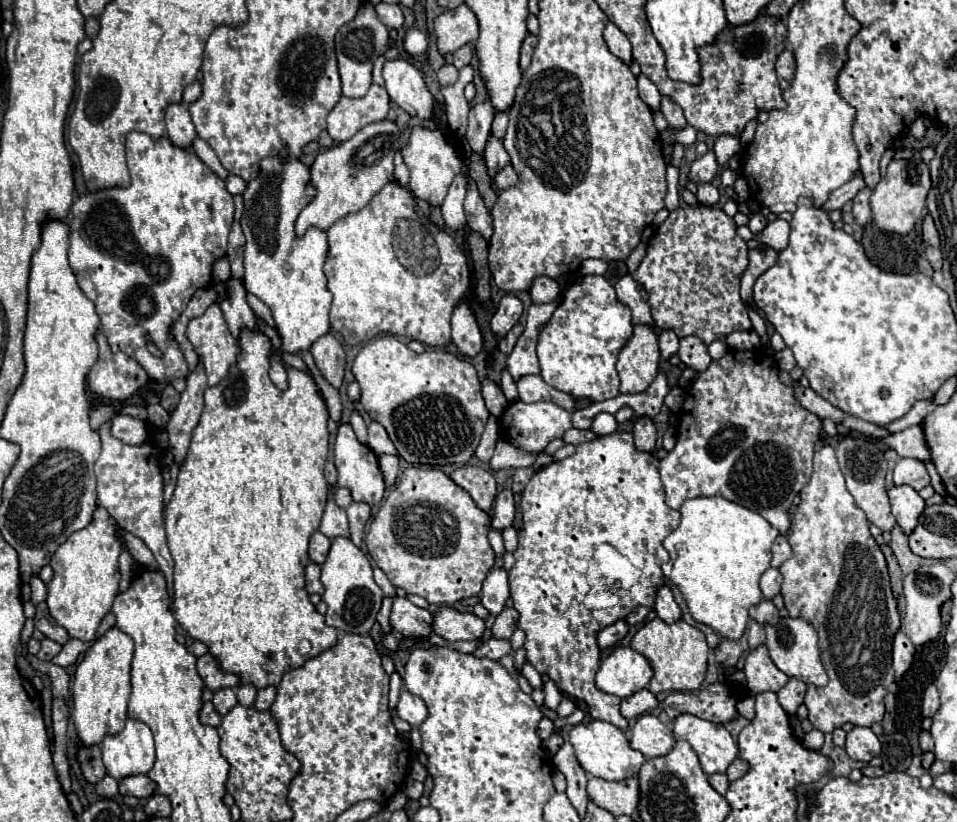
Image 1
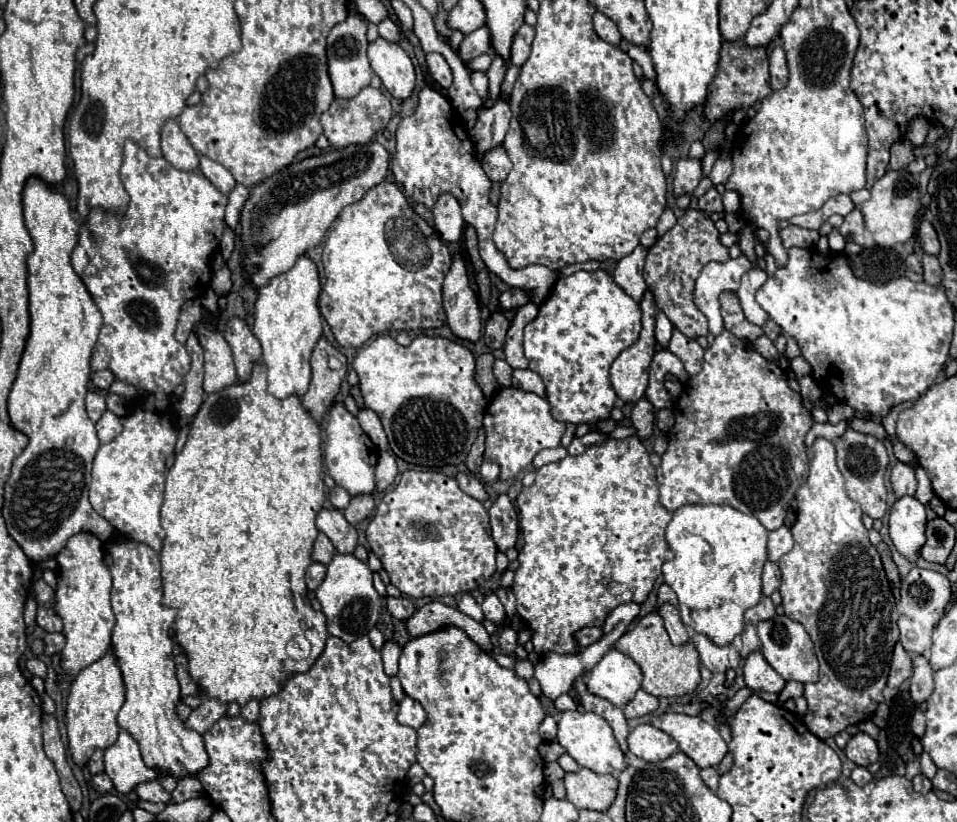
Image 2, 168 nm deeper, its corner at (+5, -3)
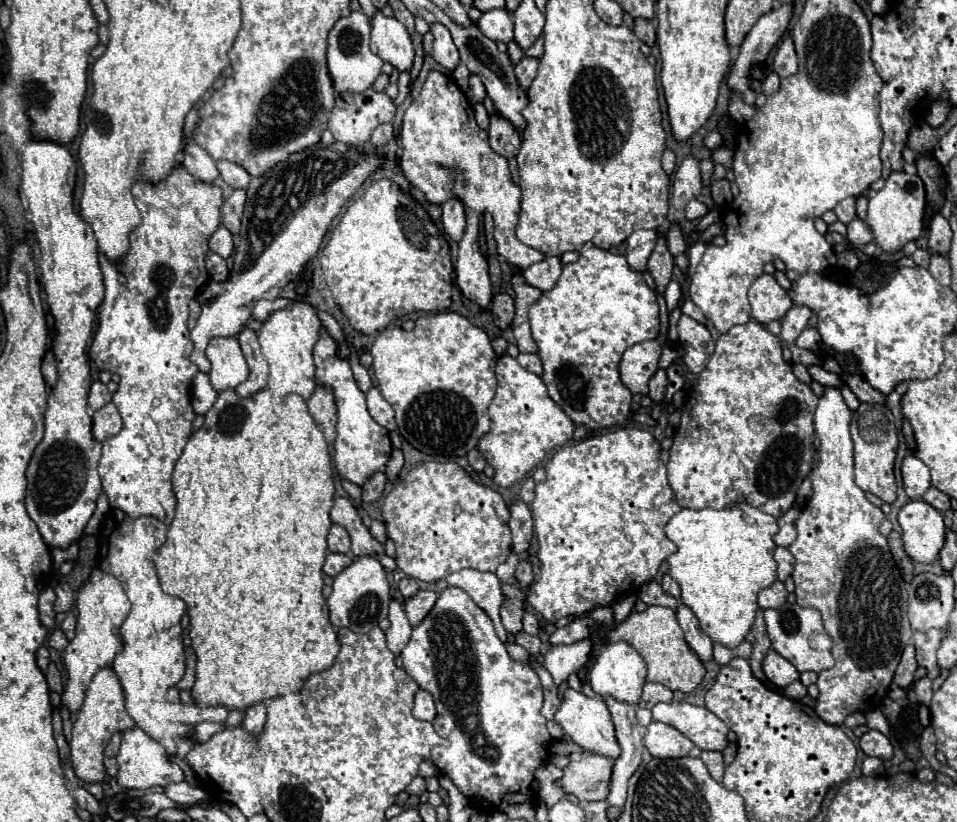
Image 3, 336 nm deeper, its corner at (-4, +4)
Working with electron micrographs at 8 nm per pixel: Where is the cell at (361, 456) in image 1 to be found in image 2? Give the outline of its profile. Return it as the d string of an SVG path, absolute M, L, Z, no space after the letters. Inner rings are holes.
M333 405L327 423L327 443L325 443L325 465L327 473L335 479L339 487L345 487L351 497L375 493L375 465L377 465L377 447L365 435L361 425L353 415L347 413L343 405Z

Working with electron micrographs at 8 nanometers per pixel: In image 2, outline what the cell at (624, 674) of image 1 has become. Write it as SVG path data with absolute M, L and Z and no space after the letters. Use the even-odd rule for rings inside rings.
M613 647L587 675L587 689L617 707L623 707L633 699L641 681L643 673L637 663Z

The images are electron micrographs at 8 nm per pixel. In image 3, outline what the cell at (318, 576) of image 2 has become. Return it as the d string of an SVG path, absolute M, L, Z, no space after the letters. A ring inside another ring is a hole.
M328 554L326 556L326 564L324 564L324 574L328 576L338 576L338 572L342 572L342 568L348 568L352 564L352 558L348 554Z

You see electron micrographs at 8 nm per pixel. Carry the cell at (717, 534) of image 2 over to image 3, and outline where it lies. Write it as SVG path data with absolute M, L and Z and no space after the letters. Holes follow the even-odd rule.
M734 504L722 510L682 508L676 516L670 518L664 532L678 546L678 550L668 558L668 574L680 584L682 604L686 604L698 616L702 630L714 642L736 648L754 624L758 610L758 592L776 580L776 562L772 558L772 552L776 548L772 536L778 532L776 518L750 504Z

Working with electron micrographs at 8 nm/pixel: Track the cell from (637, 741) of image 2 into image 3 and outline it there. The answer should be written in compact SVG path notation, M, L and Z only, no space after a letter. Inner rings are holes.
M650 722L646 726L644 744L656 758L682 758L688 756L694 746L682 732L662 722Z

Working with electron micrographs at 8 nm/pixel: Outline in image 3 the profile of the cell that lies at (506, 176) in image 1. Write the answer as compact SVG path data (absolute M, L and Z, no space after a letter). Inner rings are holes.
M500 114L490 116L490 146L494 152L502 154L504 158L514 158L522 146L522 138L518 134L518 130Z

